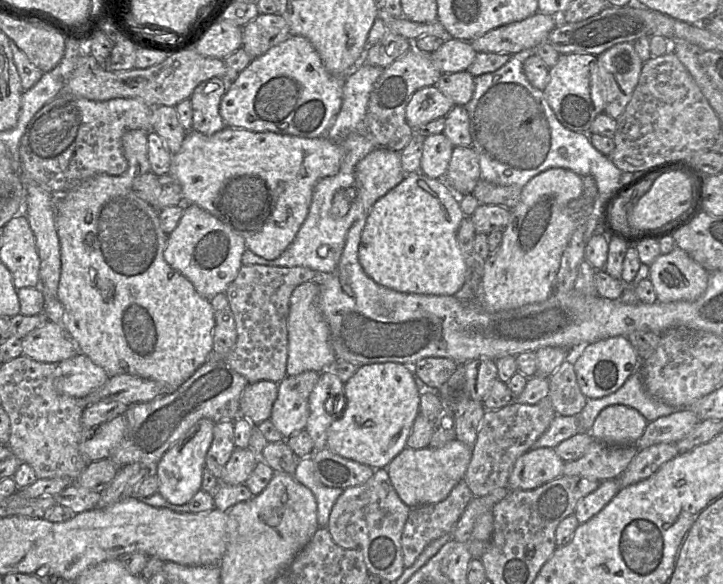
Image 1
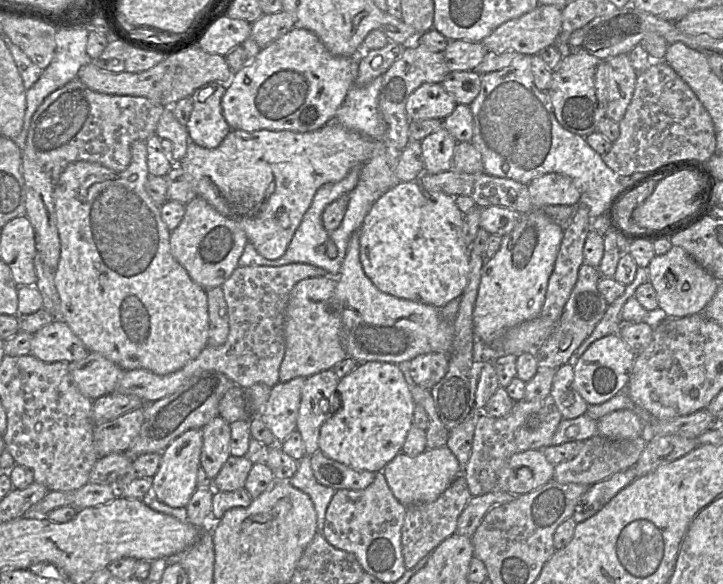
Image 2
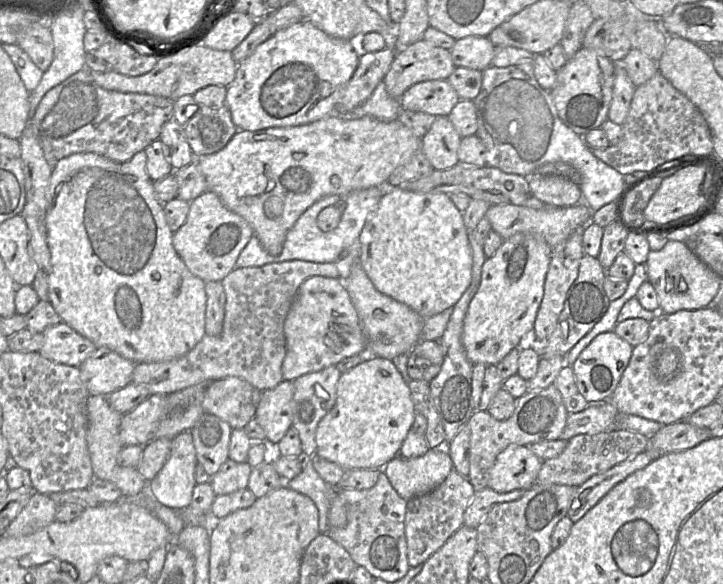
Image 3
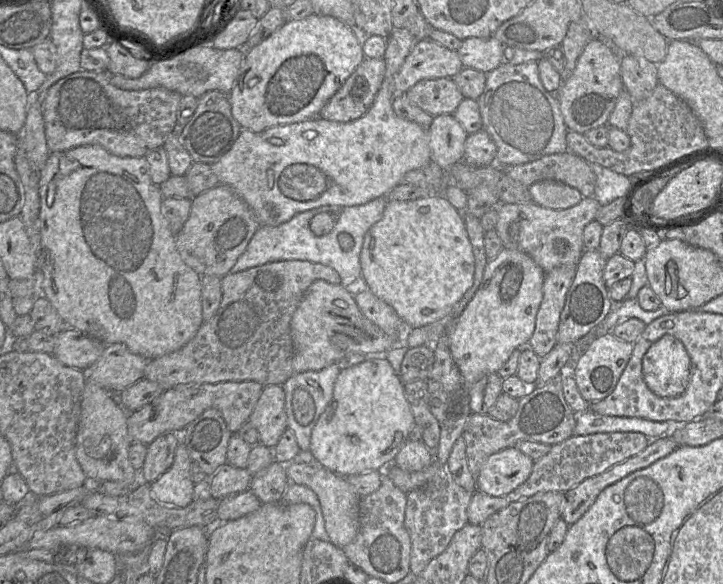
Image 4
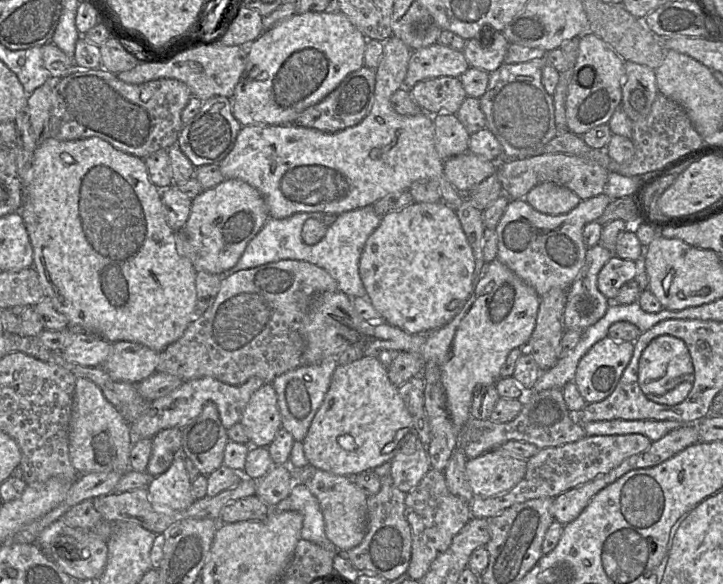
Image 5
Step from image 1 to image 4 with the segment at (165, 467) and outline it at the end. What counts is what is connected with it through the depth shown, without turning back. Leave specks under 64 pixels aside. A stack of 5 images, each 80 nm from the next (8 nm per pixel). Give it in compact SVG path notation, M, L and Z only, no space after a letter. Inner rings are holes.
M181 442L171 467L149 484L154 498L162 505L183 508L193 501L194 483L191 479L191 458Z

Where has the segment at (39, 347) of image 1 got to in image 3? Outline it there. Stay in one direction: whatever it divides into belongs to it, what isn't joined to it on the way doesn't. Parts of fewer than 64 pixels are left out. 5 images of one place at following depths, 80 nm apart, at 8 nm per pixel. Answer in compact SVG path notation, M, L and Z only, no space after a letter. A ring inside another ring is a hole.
M64 321L48 327L39 353L55 363L79 367L97 347Z

